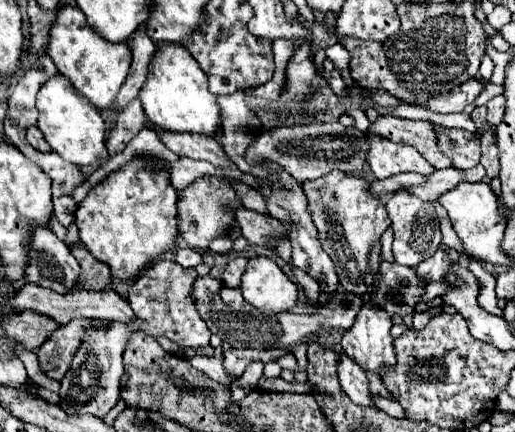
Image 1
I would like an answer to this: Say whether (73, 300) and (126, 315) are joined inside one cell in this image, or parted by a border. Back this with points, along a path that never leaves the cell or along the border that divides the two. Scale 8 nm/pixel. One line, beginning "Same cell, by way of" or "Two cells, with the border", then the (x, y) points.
Same cell, by way of (106, 308)

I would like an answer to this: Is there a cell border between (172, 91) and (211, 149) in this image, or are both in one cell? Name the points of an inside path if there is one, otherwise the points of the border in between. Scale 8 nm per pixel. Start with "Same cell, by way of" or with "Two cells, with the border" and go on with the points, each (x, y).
Two cells, with the border (147, 120), (150, 120), (154, 125), (158, 125), (162, 129), (167, 129), (174, 133), (195, 133), (215, 137)

